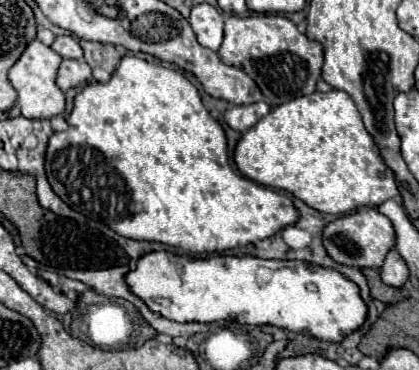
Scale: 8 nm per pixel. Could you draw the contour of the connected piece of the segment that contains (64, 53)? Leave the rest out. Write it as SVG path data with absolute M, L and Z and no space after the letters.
M59 35L59 37L55 37L51 49L55 53L59 53L61 57L67 57L67 59L83 59L83 51L81 51L79 43L71 35Z

